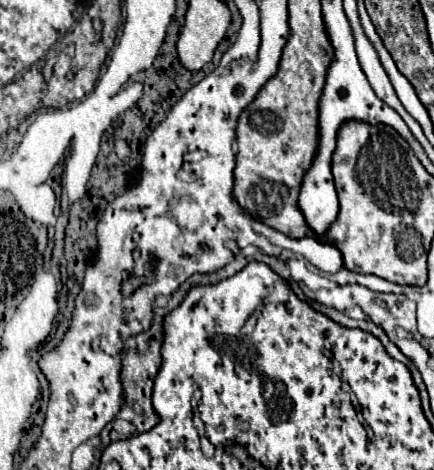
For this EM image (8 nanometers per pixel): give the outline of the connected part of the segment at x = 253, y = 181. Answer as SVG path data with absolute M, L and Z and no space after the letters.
M284 52L282 56L278 74L240 114L234 198L258 222L290 238L304 238L316 236L298 206L302 180L318 152L318 140L312 140L312 64L304 64L304 52Z

